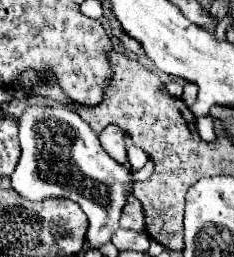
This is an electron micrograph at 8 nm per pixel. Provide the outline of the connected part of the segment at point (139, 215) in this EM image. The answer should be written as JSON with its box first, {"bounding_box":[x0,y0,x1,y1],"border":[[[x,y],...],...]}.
{"bounding_box":[121,196,145,230],"border":[[[135,196],[127,198],[127,204],[121,214],[121,228],[129,230],[145,230],[145,216],[143,216],[143,204]]]}

